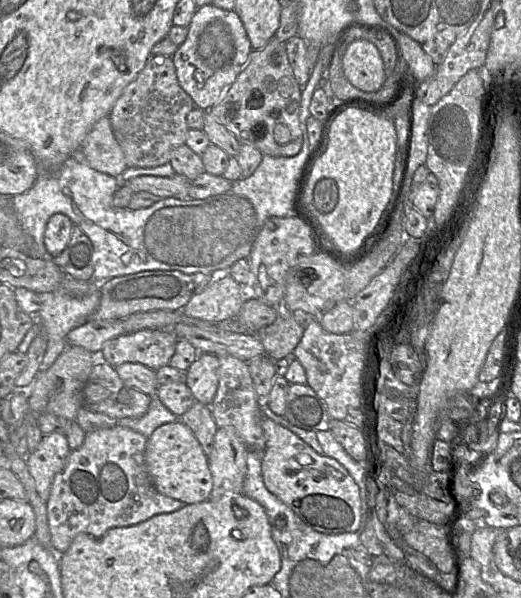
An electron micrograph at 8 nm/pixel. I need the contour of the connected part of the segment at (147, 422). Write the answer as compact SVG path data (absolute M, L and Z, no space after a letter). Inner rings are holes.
M157 395L150 396L149 408L143 416L118 419L116 425L130 428L148 438L158 427L180 420L161 403Z

